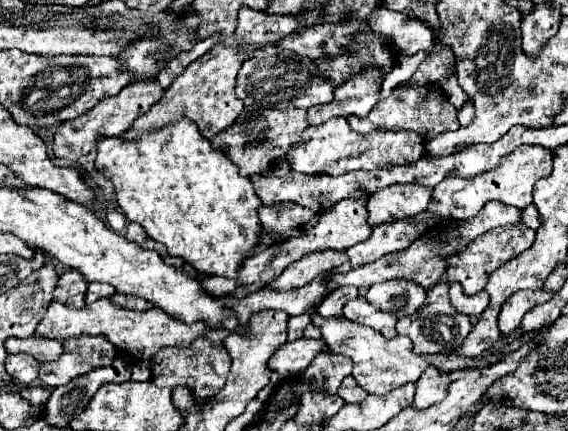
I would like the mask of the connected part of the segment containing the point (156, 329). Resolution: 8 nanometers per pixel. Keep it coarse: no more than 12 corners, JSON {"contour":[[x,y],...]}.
{"contour":[[101,298],[83,308],[51,302],[37,336],[105,336],[147,362],[165,346],[227,330],[185,324],[161,308],[121,310]]}

